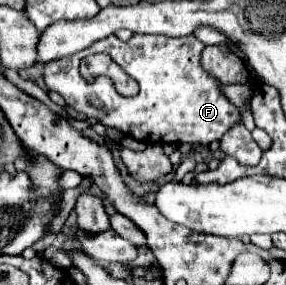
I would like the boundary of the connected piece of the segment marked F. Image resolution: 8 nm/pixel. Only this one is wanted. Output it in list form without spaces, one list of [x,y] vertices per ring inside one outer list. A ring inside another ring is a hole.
[[[115,35],[93,43],[91,47],[45,65],[45,85],[57,91],[67,105],[87,119],[95,119],[103,127],[117,129],[137,141],[145,143],[203,143],[209,145],[223,137],[223,133],[241,121],[239,111],[231,105],[219,91],[219,81],[201,69],[199,57],[203,43],[193,35],[183,39],[173,39],[165,35],[133,35],[127,43]],[[91,53],[109,53],[111,59],[139,83],[139,93],[135,97],[121,97],[107,77],[99,77],[87,83],[79,75],[79,61]]]

